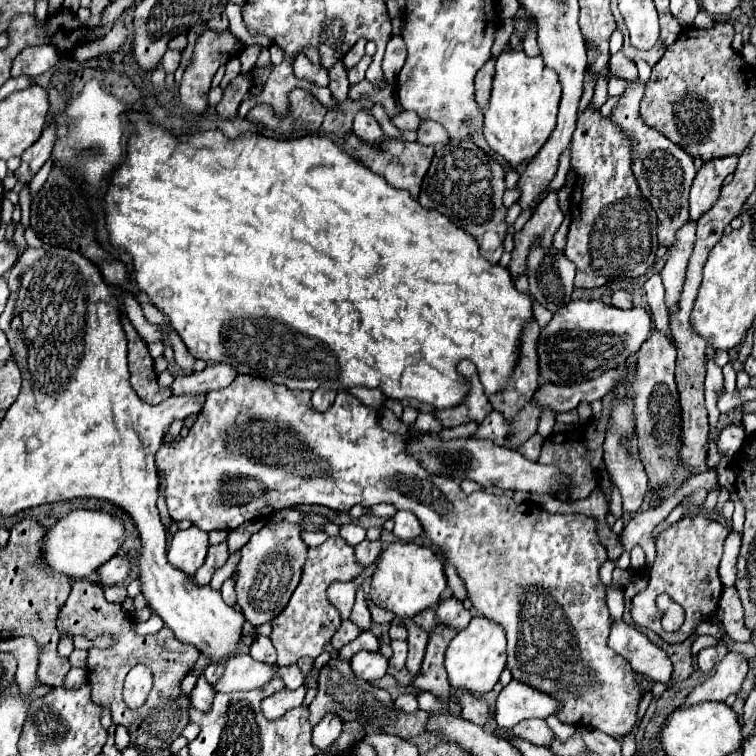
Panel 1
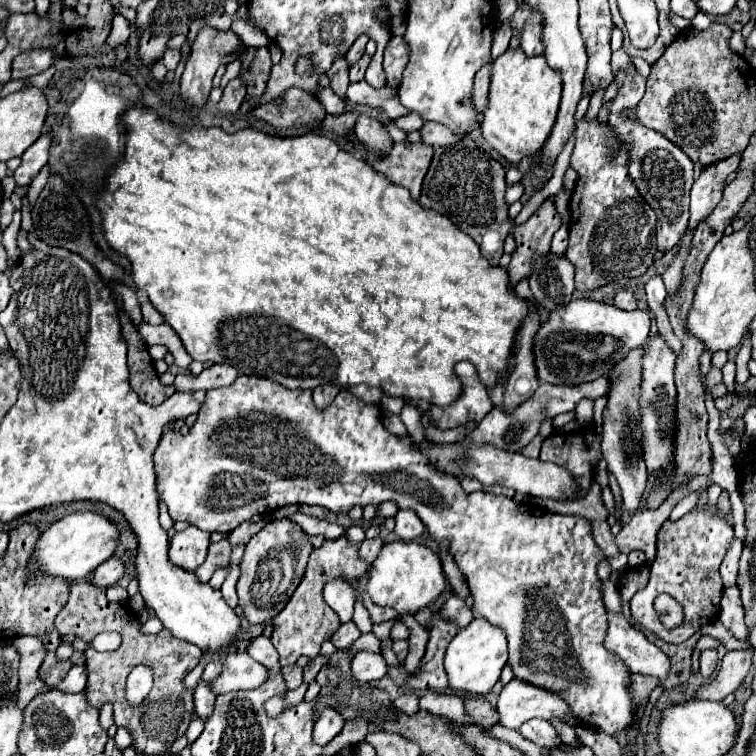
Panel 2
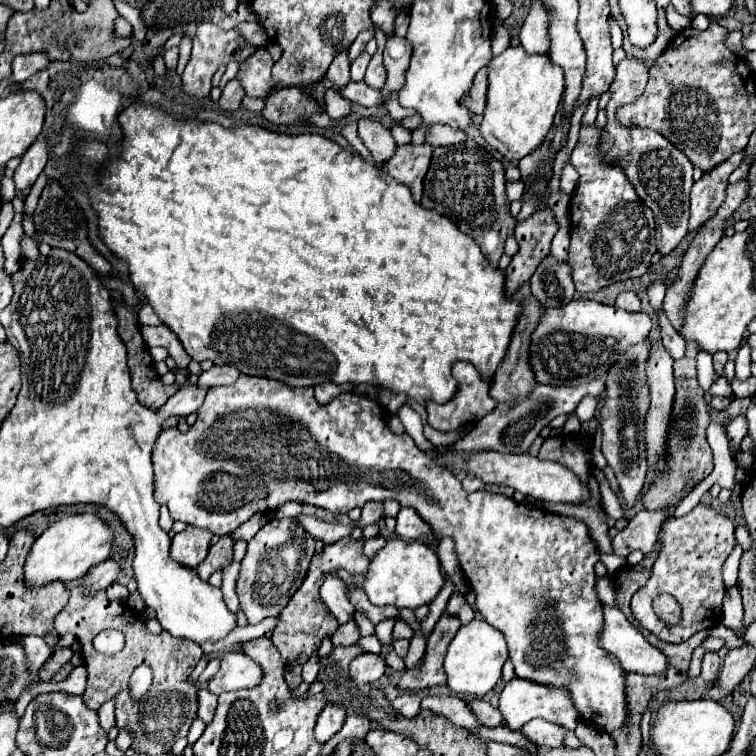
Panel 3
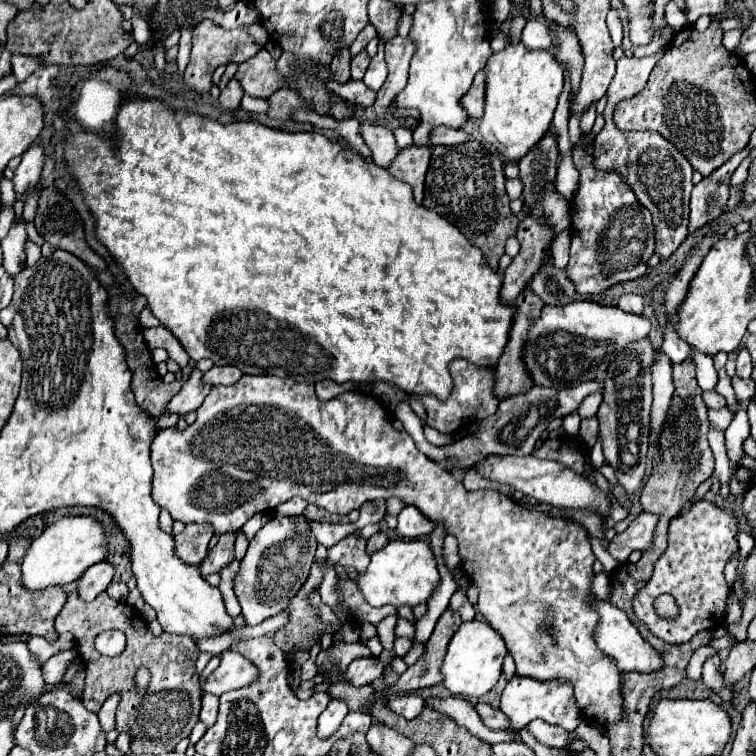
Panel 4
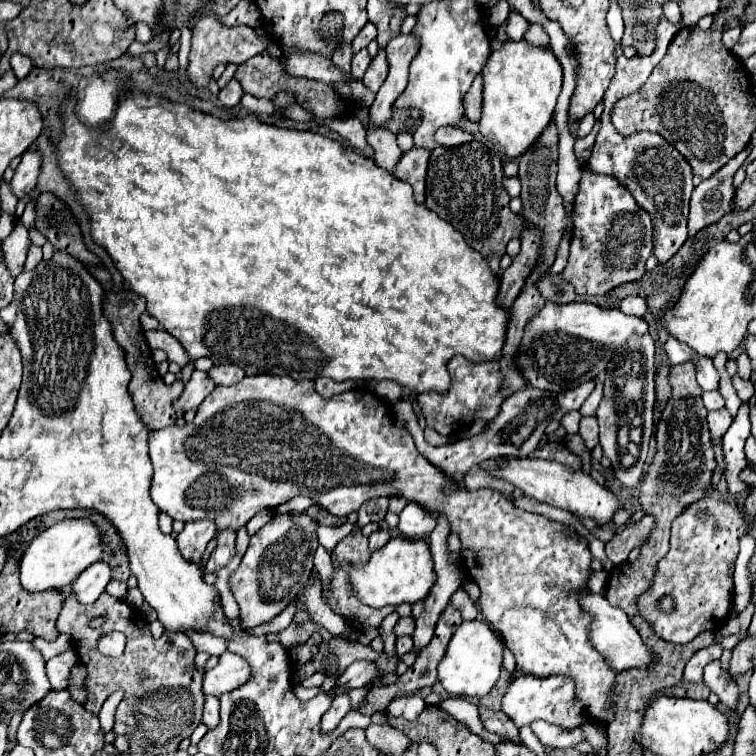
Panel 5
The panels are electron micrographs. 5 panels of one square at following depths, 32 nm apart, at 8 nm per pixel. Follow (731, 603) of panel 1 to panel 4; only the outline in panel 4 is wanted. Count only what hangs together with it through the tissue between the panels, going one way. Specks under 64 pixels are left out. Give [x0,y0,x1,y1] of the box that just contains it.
[726,592,742,624]

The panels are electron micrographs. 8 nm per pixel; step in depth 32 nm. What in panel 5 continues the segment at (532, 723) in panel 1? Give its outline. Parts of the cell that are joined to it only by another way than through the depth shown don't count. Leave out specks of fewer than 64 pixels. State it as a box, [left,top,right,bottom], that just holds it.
[532,720,586,748]

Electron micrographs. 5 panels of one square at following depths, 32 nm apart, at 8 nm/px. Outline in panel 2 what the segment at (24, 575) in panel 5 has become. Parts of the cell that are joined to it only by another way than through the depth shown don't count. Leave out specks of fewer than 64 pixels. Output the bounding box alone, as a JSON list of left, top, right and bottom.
[28,512,118,580]

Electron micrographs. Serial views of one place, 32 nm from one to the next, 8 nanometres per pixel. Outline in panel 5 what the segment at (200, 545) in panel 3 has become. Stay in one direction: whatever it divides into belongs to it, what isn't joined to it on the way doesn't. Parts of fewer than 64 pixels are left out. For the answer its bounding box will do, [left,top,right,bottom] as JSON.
[176,518,216,562]

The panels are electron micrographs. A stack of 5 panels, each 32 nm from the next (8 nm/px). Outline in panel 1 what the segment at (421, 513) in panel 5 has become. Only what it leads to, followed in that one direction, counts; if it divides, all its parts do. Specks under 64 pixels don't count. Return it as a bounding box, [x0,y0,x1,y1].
[392,512,424,542]

